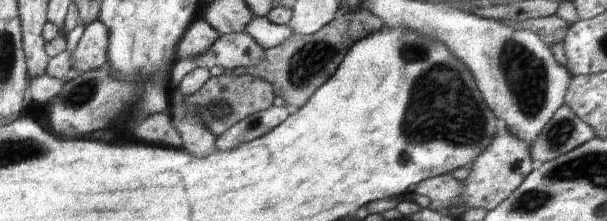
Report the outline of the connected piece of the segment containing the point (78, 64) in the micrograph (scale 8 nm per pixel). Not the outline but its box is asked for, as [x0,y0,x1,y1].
[72,19,109,73]

